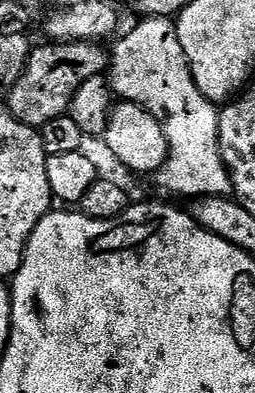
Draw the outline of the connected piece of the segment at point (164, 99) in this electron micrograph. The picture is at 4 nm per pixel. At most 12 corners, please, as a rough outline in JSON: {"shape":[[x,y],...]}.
{"shape":[[146,17],[108,59],[119,100],[164,129],[156,180],[187,200],[231,194],[219,108],[170,17]]}

